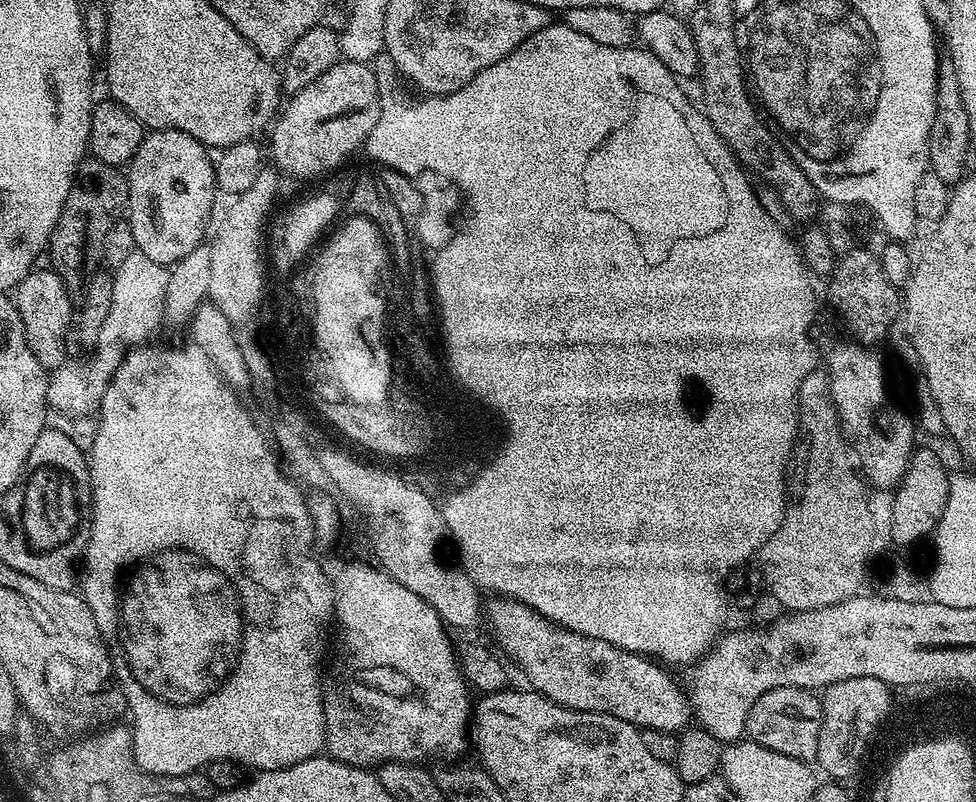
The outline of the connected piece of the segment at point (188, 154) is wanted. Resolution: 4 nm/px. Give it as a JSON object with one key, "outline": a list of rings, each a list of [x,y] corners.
{"outline":[[[173,128],[149,131],[127,165],[126,179],[126,219],[134,230],[137,252],[171,266],[205,243],[204,231],[212,216],[212,203],[218,197],[216,170],[209,149],[193,136]]]}

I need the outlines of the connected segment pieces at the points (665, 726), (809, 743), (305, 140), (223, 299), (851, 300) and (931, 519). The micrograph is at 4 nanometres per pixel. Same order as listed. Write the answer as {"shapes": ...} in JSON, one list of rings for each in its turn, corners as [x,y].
{"shapes":[[[[489,600],[492,601],[486,604],[486,624],[488,620],[492,627],[495,647],[520,667],[531,691],[539,692],[558,706],[579,712],[610,714],[641,730],[653,728],[676,734],[689,727],[694,713],[685,689],[681,685],[679,688],[668,673],[671,671],[655,659],[563,628],[517,600]]],[[[782,686],[762,694],[762,698],[755,700],[748,711],[747,739],[790,758],[815,761],[818,734],[822,726],[820,701],[821,697],[815,691],[794,686]]],[[[343,58],[336,61],[326,74],[314,78],[310,86],[291,93],[292,100],[279,109],[272,132],[270,160],[281,173],[296,180],[316,180],[332,172],[355,148],[368,139],[374,122],[378,122],[382,89],[376,73],[368,64]]],[[[261,170],[258,179],[250,185],[250,190],[246,194],[235,197],[228,208],[228,213],[224,216],[224,221],[220,224],[220,229],[216,232],[216,237],[211,237],[210,247],[210,290],[208,291],[210,300],[215,303],[226,318],[233,322],[247,321],[255,310],[256,303],[260,300],[260,294],[266,288],[266,264],[262,259],[262,251],[256,246],[256,238],[265,238],[266,233],[260,218],[263,217],[264,209],[270,208],[277,203],[276,200],[276,176],[275,171]]],[[[860,246],[851,248],[846,255],[837,259],[836,268],[827,277],[826,284],[828,300],[855,343],[876,346],[879,340],[880,343],[887,341],[888,331],[896,320],[901,319],[902,296],[892,285],[890,278],[886,278],[875,251]]],[[[917,447],[908,459],[908,468],[904,472],[904,477],[894,489],[896,497],[892,500],[892,536],[900,544],[916,544],[919,540],[924,540],[933,535],[942,518],[942,510],[946,510],[946,498],[950,494],[948,481],[950,472],[944,469],[944,464],[940,461],[940,456],[932,448]]]]}

